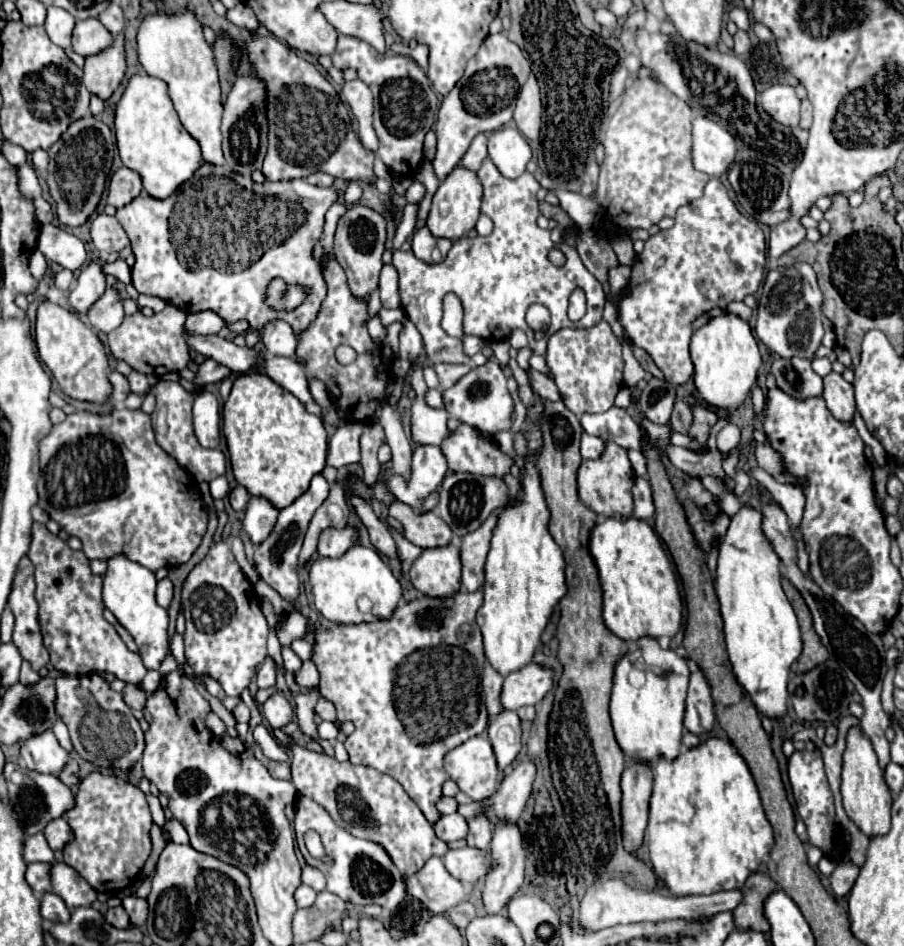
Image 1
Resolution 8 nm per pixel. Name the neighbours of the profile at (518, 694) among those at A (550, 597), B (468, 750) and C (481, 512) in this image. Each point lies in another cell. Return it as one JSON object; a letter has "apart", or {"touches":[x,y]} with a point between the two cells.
{"A":{"touches":[518,670]},"B":"apart","C":"apart"}

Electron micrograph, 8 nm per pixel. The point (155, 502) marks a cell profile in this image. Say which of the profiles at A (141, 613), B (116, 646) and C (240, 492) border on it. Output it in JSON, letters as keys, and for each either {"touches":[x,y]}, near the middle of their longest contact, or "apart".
{"A":{"touches":[133,561]},"B":{"touches":[84,554]},"C":"apart"}

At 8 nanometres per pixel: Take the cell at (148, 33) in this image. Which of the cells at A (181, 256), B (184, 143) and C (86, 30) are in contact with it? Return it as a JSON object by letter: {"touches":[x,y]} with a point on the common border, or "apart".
{"A":{"touches":[214,164]},"B":{"touches":[177,113]},"C":"apart"}

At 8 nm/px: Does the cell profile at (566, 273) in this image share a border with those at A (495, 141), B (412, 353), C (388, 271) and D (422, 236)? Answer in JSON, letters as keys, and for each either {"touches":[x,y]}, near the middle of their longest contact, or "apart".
{"A":{"touches":[502,174]},"B":{"touches":[418,332]},"C":{"touches":[399,283]},"D":{"touches":[420,259]}}

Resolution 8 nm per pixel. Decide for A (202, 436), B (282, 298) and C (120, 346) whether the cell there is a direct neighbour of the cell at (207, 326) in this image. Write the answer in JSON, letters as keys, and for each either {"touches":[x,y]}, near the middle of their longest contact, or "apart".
{"A":"apart","B":"apart","C":{"touches":[183,325]}}

